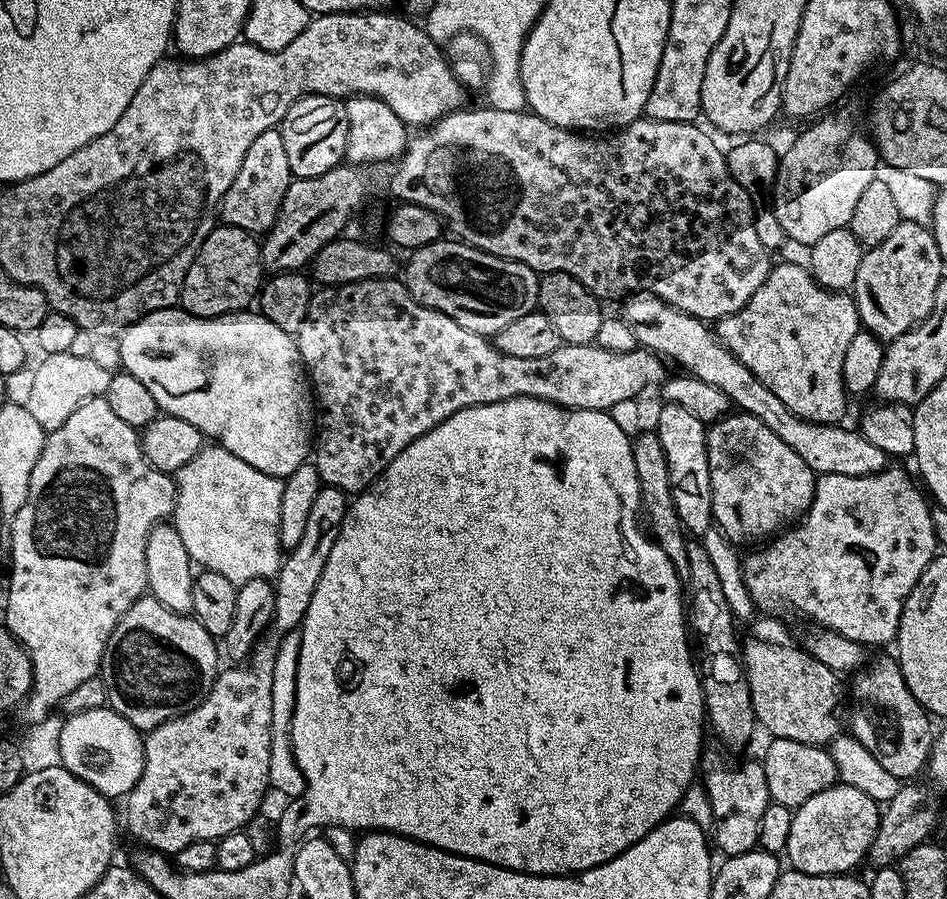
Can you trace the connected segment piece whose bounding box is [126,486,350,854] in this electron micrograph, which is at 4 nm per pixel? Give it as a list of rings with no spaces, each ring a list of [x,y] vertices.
[[[321,486],[318,490],[318,498],[314,498],[310,506],[310,514],[306,517],[306,526],[302,526],[302,538],[298,538],[298,546],[294,546],[283,557],[282,563],[274,576],[274,619],[270,625],[270,630],[257,640],[252,647],[250,661],[252,668],[228,668],[217,675],[216,681],[212,683],[210,694],[206,694],[204,701],[198,706],[188,708],[177,714],[173,720],[167,720],[165,724],[160,724],[144,736],[144,765],[142,774],[138,782],[133,786],[132,791],[126,797],[128,803],[128,828],[133,836],[141,840],[140,844],[145,849],[151,849],[163,854],[175,854],[181,852],[190,842],[202,842],[203,840],[221,840],[226,834],[241,831],[252,821],[261,811],[260,803],[264,800],[264,795],[270,792],[270,748],[271,748],[271,676],[274,674],[274,662],[280,657],[280,641],[288,632],[299,629],[304,622],[306,610],[310,610],[310,598],[314,598],[314,590],[318,586],[318,578],[322,578],[322,570],[326,570],[326,562],[330,558],[330,550],[334,550],[334,542],[340,533],[340,527],[344,521],[344,516],[348,512],[349,497],[340,488],[330,488]]]

